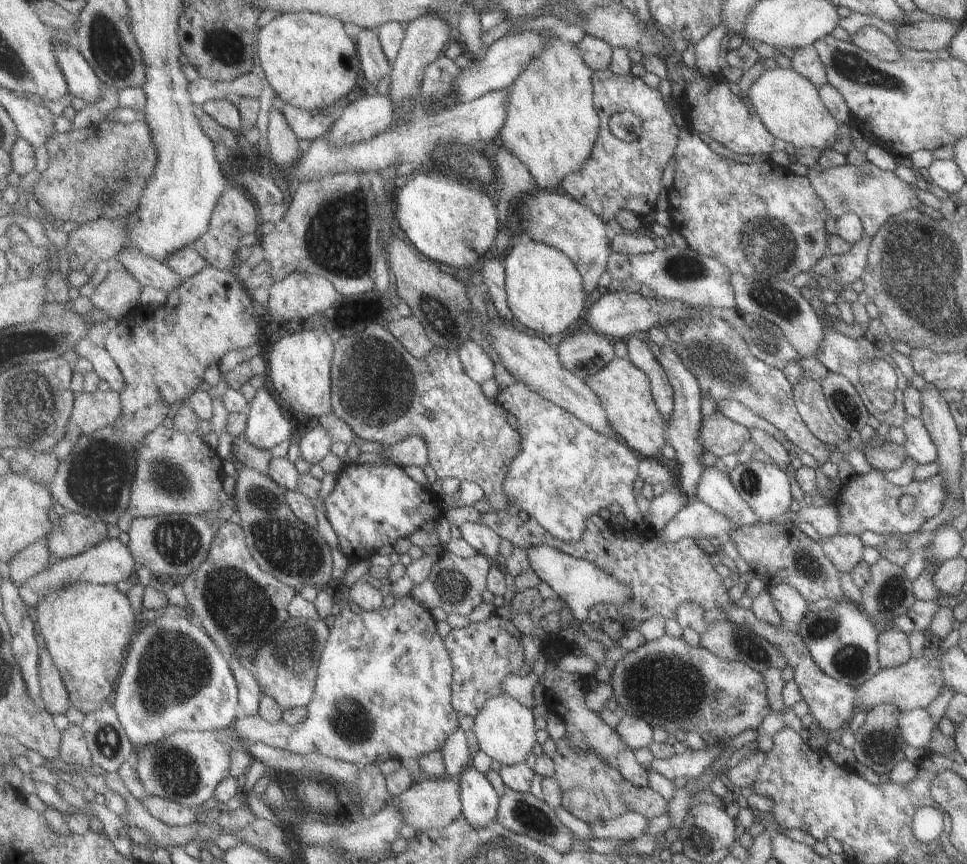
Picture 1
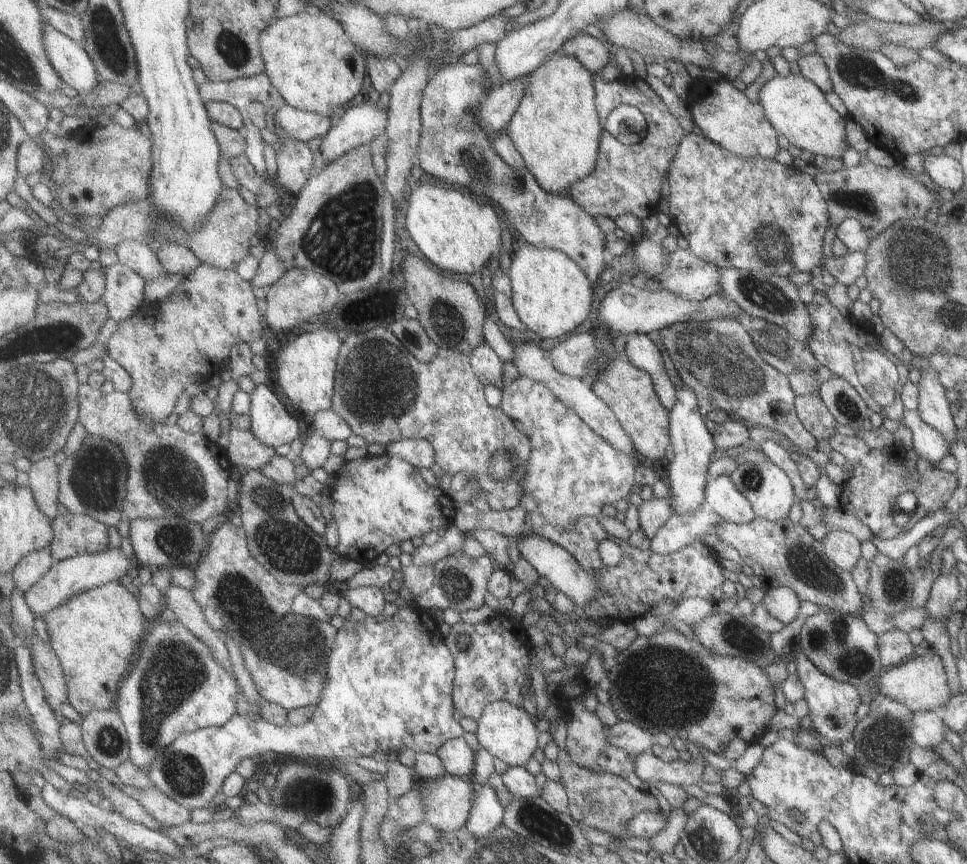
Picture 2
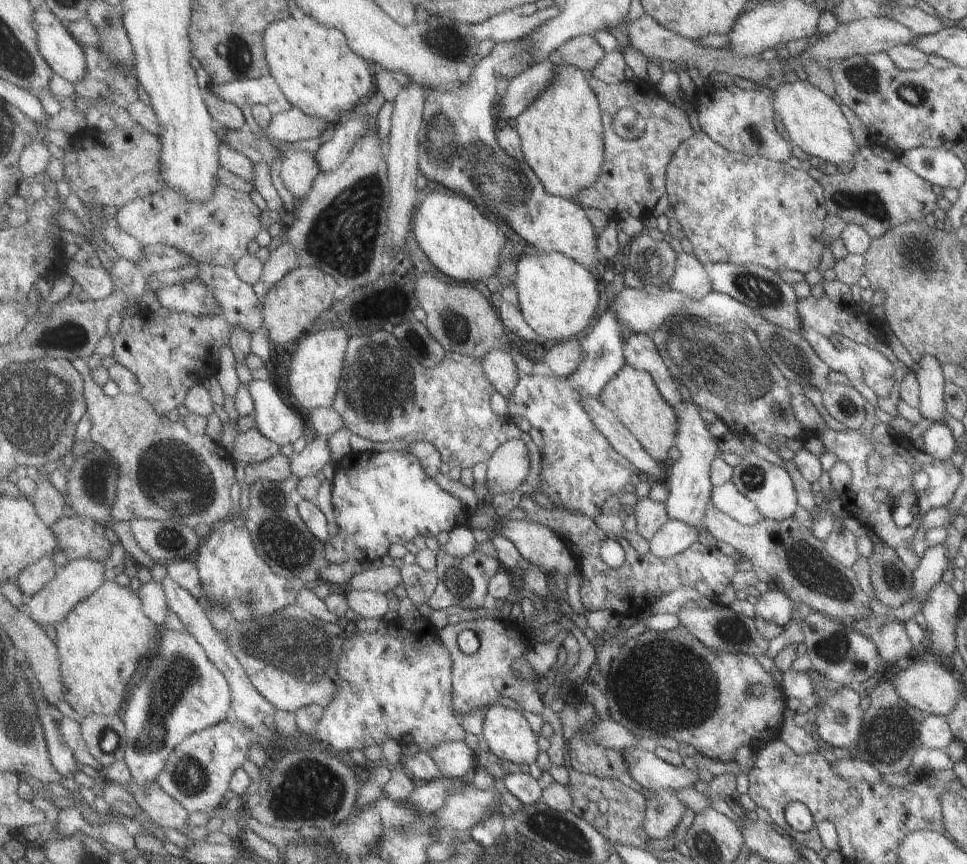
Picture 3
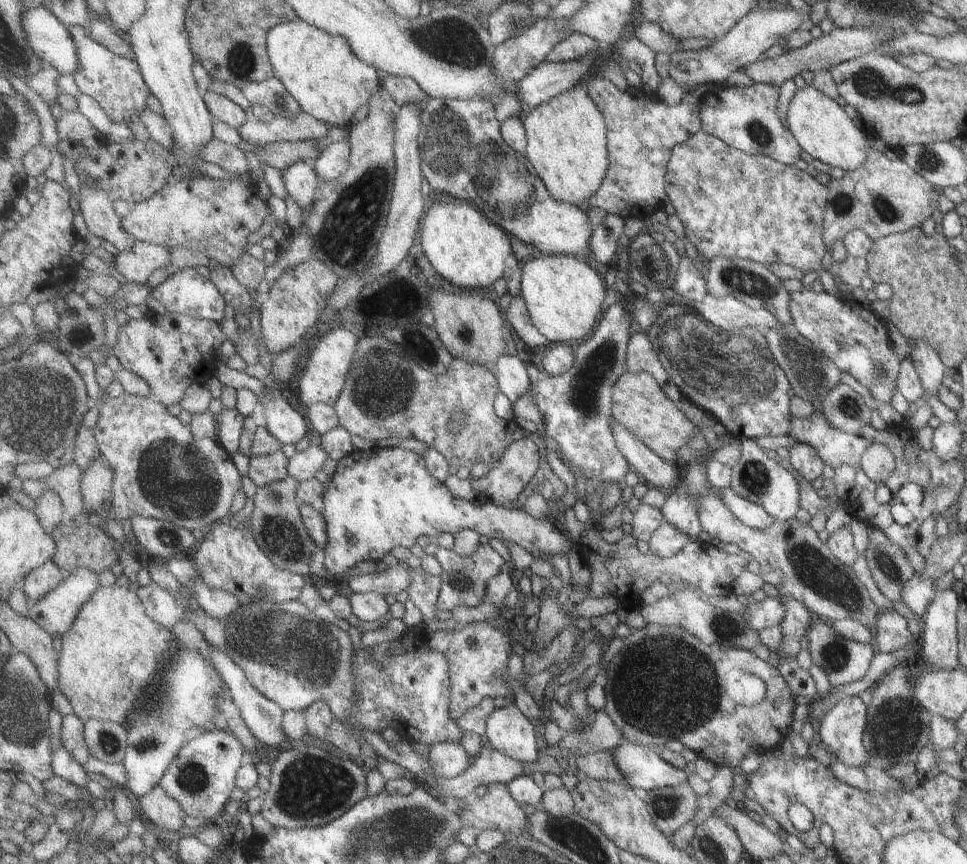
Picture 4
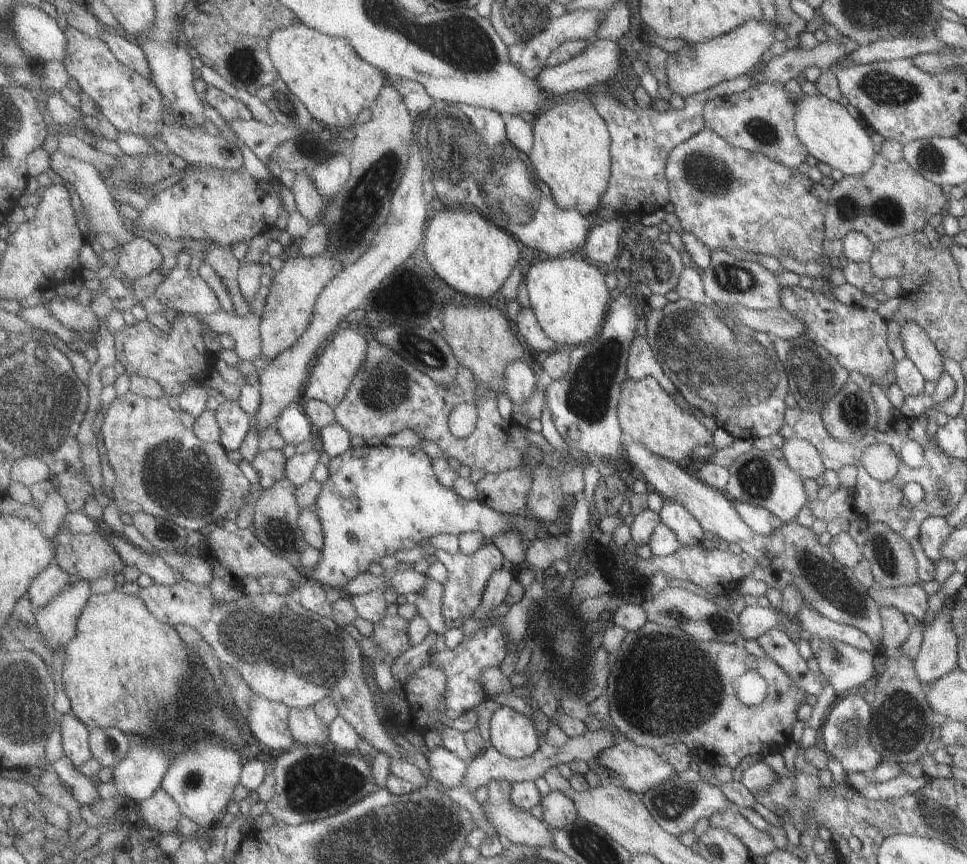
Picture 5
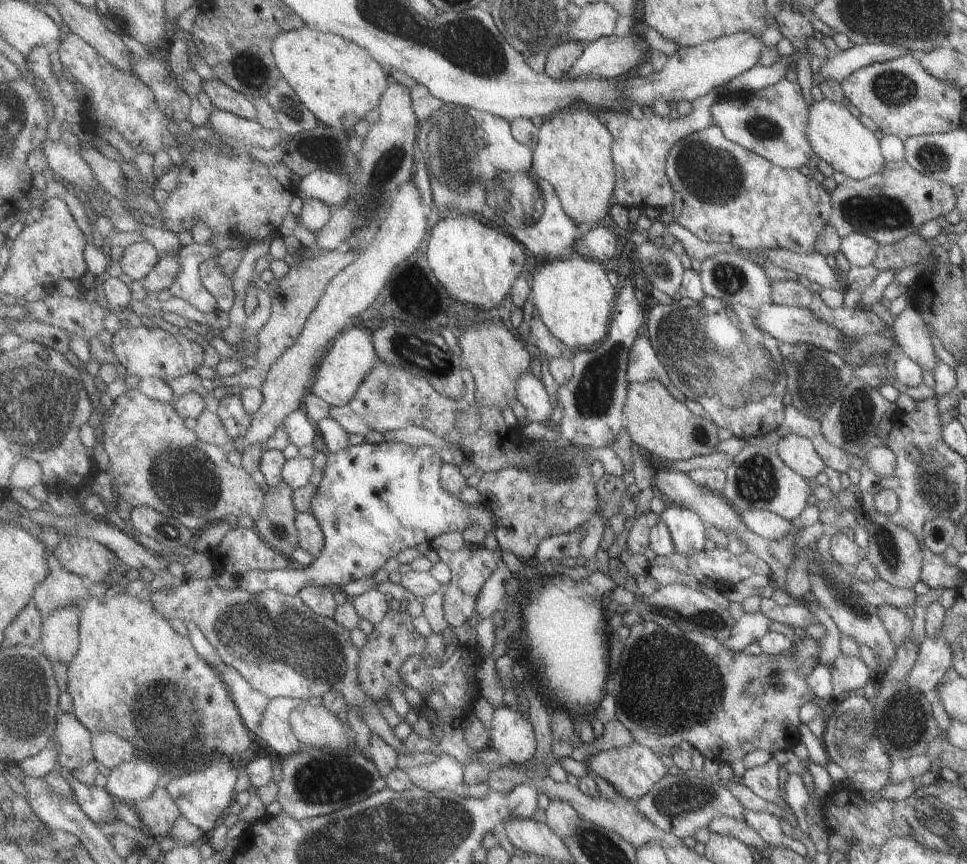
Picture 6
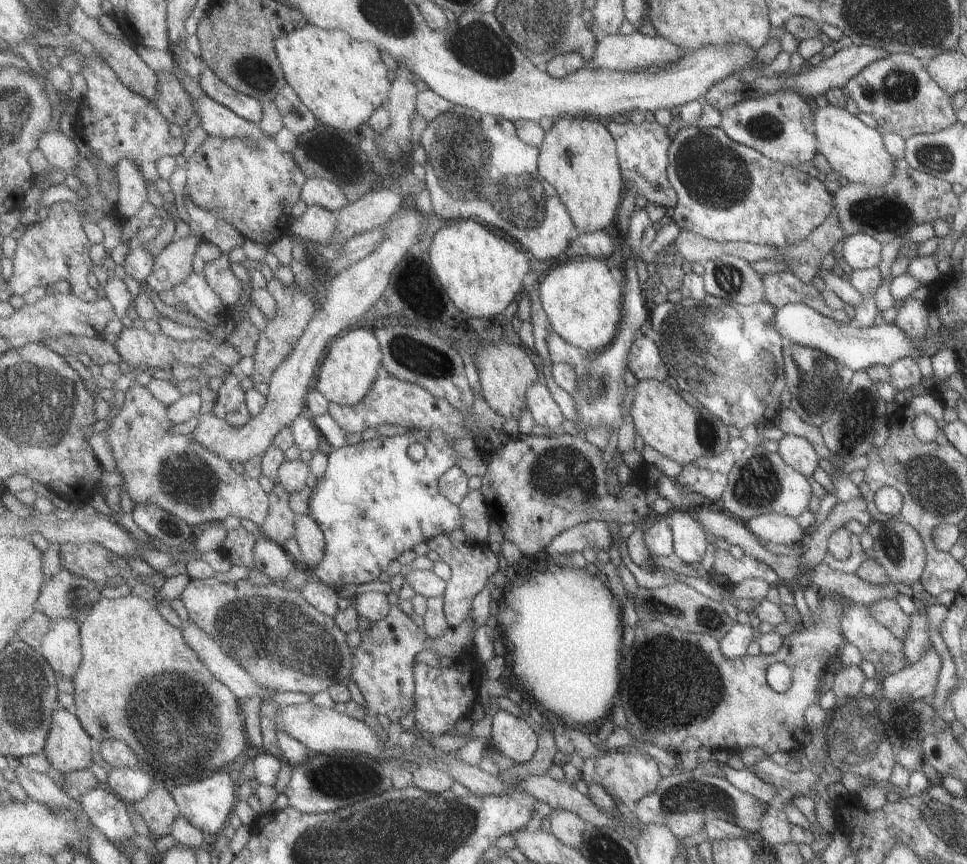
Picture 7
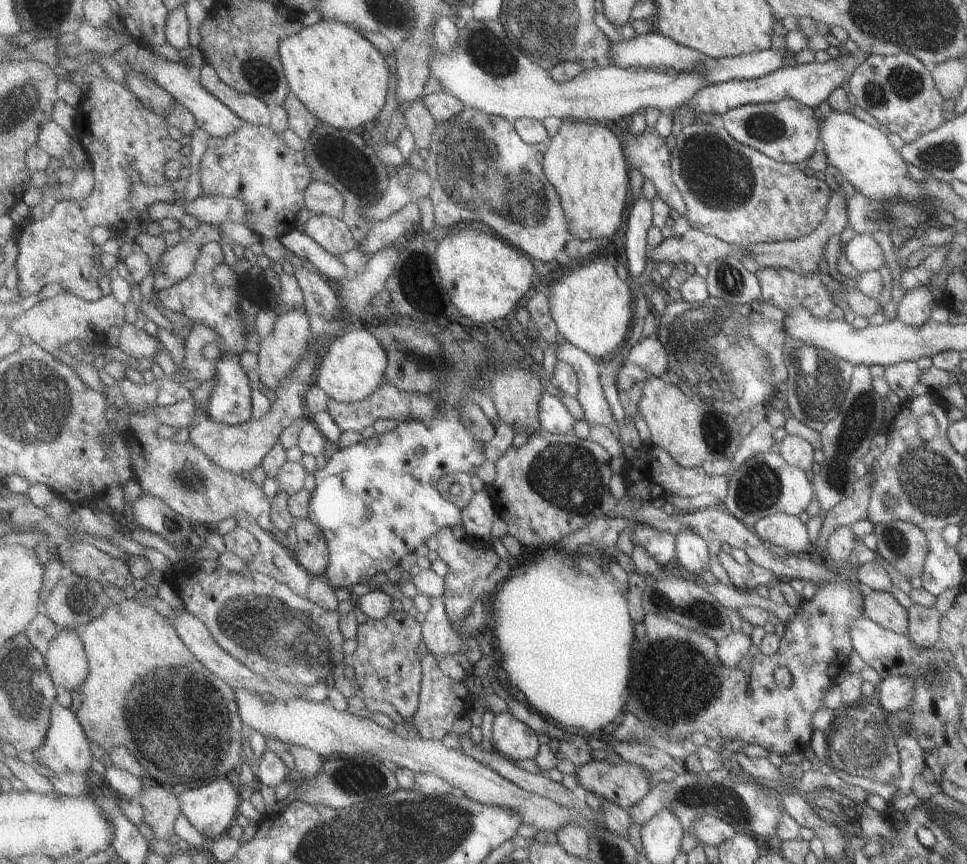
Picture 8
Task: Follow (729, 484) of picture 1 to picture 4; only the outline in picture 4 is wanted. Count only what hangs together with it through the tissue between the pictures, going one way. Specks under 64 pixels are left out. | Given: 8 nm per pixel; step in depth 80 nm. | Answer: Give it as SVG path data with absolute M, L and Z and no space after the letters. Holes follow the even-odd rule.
M731 486L725 487L722 491L718 492L718 494L723 499L724 505L727 505L730 511L736 514L737 518L739 518L743 524L751 528L766 529L777 521L763 506L743 498L739 493L736 493Z

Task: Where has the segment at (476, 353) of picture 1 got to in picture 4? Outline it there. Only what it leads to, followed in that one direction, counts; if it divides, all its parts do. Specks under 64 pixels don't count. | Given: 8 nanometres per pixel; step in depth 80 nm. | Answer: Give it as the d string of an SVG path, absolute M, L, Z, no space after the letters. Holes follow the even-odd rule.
M503 355L489 366L496 374L500 392L515 404L530 390L531 376L527 370L527 363L517 355Z

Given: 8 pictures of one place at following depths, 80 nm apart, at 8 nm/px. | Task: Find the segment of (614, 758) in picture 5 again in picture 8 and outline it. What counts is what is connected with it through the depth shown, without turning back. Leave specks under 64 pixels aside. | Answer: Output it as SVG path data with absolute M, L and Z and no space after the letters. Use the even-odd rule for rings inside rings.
M591 760L576 772L579 791L590 791L624 809L635 806L651 790L650 772L629 761L623 764Z

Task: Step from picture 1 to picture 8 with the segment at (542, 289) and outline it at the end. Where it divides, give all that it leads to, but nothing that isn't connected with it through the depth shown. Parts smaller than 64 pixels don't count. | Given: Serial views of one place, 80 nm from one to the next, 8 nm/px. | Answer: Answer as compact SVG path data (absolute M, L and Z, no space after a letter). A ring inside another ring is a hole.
M593 260L583 266L577 266L573 269L568 269L559 276L559 280L553 283L551 287L545 288L546 284L542 282L540 288L546 289L549 292L548 304L552 312L552 318L556 323L558 334L569 341L571 344L578 346L588 352L591 356L603 362L605 354L613 354L617 348L625 346L633 316L635 316L634 290L629 280L621 280L615 266L601 262L601 260Z

